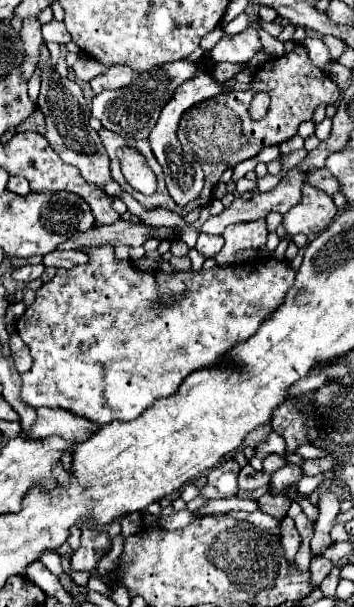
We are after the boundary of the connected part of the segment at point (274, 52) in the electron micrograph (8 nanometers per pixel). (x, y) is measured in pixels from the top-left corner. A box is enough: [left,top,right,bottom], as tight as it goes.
[254,18,285,58]

